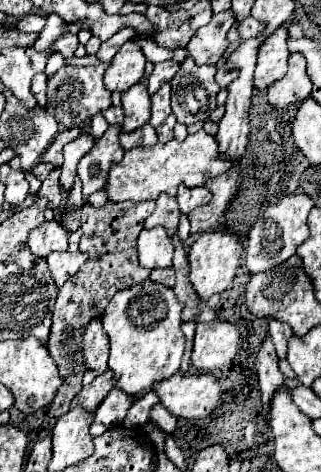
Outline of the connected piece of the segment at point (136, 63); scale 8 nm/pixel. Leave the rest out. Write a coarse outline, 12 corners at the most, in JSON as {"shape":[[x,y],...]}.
{"shape":[[127,41],[105,71],[109,91],[127,91],[143,77],[145,55]]}

